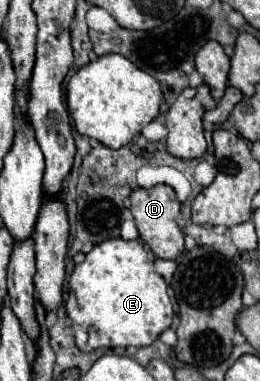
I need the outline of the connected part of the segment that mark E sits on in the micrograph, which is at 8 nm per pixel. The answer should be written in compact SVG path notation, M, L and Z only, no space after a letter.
M106 239L98 243L84 261L78 263L68 279L68 295L65 308L74 329L76 346L83 352L93 352L98 348L146 347L172 325L174 309L166 293L168 285L154 271L154 261L144 249L142 241L124 241L124 239Z

